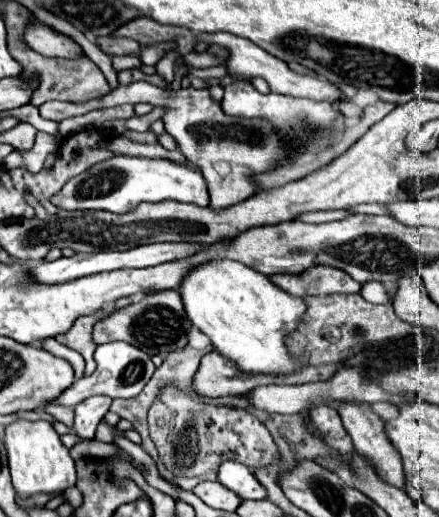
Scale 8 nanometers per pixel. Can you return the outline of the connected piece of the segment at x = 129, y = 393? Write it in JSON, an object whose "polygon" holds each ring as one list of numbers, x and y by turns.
{"polygon":[[107,342,103,346,97,346,95,362,97,362,95,372,91,376,83,378,81,382,75,382,53,404,77,406,81,400,85,400,93,394,103,394,103,396,109,396,109,398,135,398,145,388,151,374,155,372,155,366,153,366,151,358,147,354,143,354,139,348,133,348,127,342]]}

